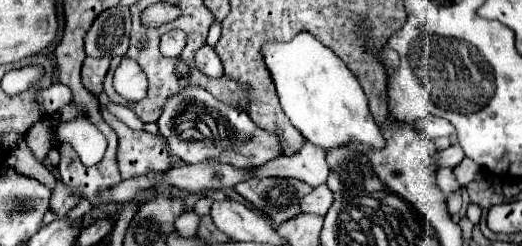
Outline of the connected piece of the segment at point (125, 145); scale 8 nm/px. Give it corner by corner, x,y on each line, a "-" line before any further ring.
99,105
99,109
105,123
119,137
117,163
119,163
121,179
155,175
171,167
171,157
163,137
145,133
145,131
133,131
125,123
115,119
103,105

